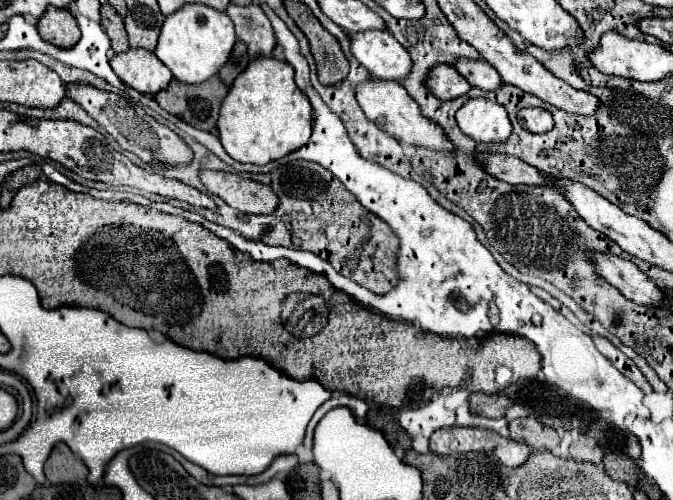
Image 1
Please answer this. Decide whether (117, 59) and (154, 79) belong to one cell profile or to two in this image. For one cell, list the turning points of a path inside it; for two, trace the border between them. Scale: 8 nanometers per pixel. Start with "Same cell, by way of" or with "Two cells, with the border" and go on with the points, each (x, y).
Same cell, by way of (135, 64), (153, 79)

